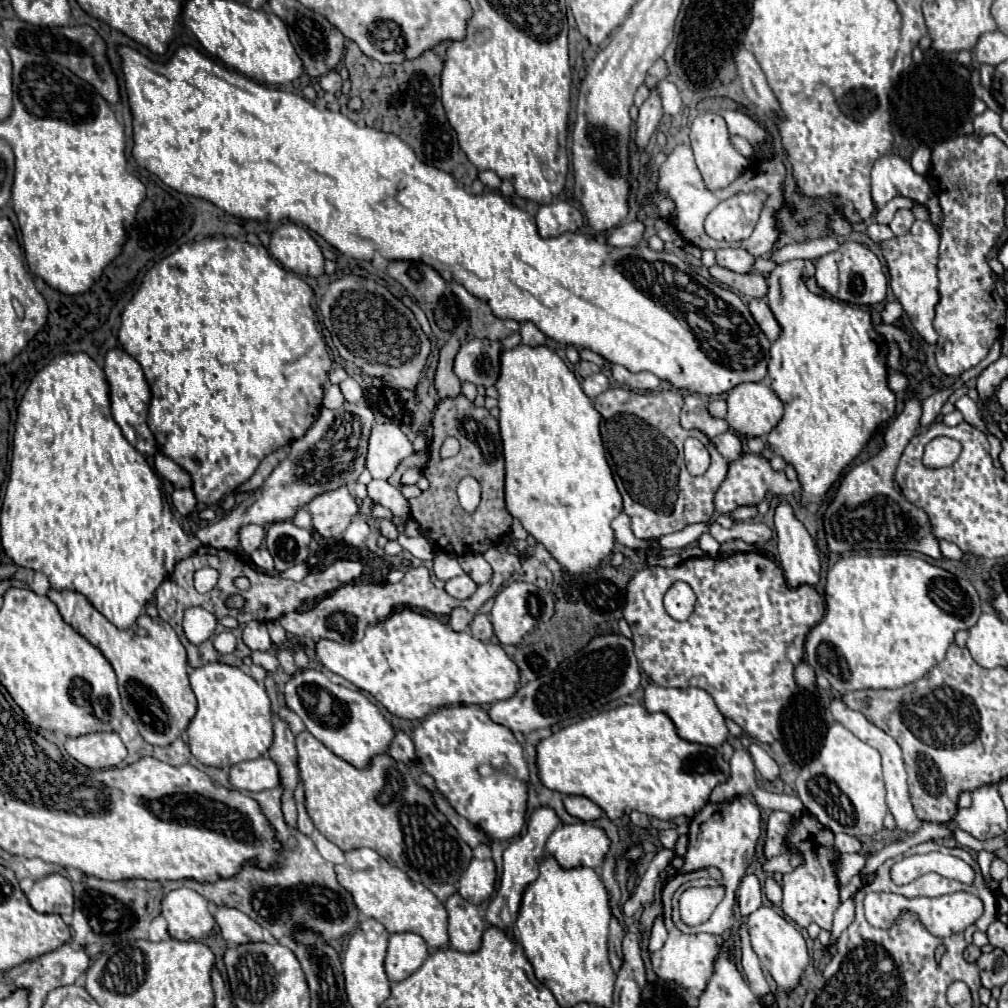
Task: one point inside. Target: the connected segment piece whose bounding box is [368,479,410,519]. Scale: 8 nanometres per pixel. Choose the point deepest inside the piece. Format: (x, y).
(381, 491)

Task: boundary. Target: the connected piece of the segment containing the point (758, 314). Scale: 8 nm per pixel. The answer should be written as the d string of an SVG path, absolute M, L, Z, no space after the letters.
M752 299L748 303L748 309L750 309L754 321L758 323L758 327L764 331L764 335L770 341L774 341L778 337L778 323L776 323L776 319L774 319L774 315L772 315L766 299Z

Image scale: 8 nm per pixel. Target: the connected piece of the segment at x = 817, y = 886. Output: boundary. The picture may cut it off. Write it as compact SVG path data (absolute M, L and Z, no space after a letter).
M810 813L794 819L792 829L788 833L790 849L800 853L804 863L796 867L792 873L786 873L782 877L782 889L784 889L784 899L782 899L782 911L796 921L800 927L808 927L812 921L818 923L822 929L832 927L832 915L836 907L840 905L838 901L838 879L836 879L836 851L832 845L832 833L822 827Z

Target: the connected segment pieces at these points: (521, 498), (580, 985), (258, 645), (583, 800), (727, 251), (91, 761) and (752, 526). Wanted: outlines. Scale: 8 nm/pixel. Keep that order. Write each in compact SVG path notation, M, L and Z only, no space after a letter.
M520 343L514 349L504 349L500 353L500 375L494 387L498 391L498 423L506 459L506 509L562 563L568 577L578 579L612 553L614 533L610 521L622 513L622 497L606 463L600 437L600 413L584 395L564 359L546 345L530 347Z
M552 855L544 857L544 861L540 863L538 879L524 889L520 913L514 927L518 933L520 945L534 967L536 979L552 991L552 995L562 1007L574 1007L580 1001L586 1001L590 1005L610 1007L614 979L616 979L608 963L608 945L606 945L610 917L612 917L612 911L608 905L608 895L600 875L594 869L590 867L564 869L558 865L558 861Z
M256 621L246 623L246 627L242 631L242 639L252 651L256 651L256 649L258 651L268 651L272 647L272 641L268 637L268 631L266 631L264 623L256 623Z
M566 795L564 807L566 811L570 811L570 815L582 821L594 821L602 815L602 809L594 801L590 801L588 797L580 797L580 795Z
M724 247L724 249L716 249L716 263L720 267L726 267L726 269L736 271L736 273L750 273L754 257L742 249Z
M90 733L66 739L66 753L90 769L116 767L126 757L126 747L118 733Z
M734 521L734 525L730 529L724 529L718 523L714 523L714 527L710 527L710 535L718 543L728 543L728 541L742 539L746 543L758 545L758 543L768 541L772 537L772 531L760 521Z

